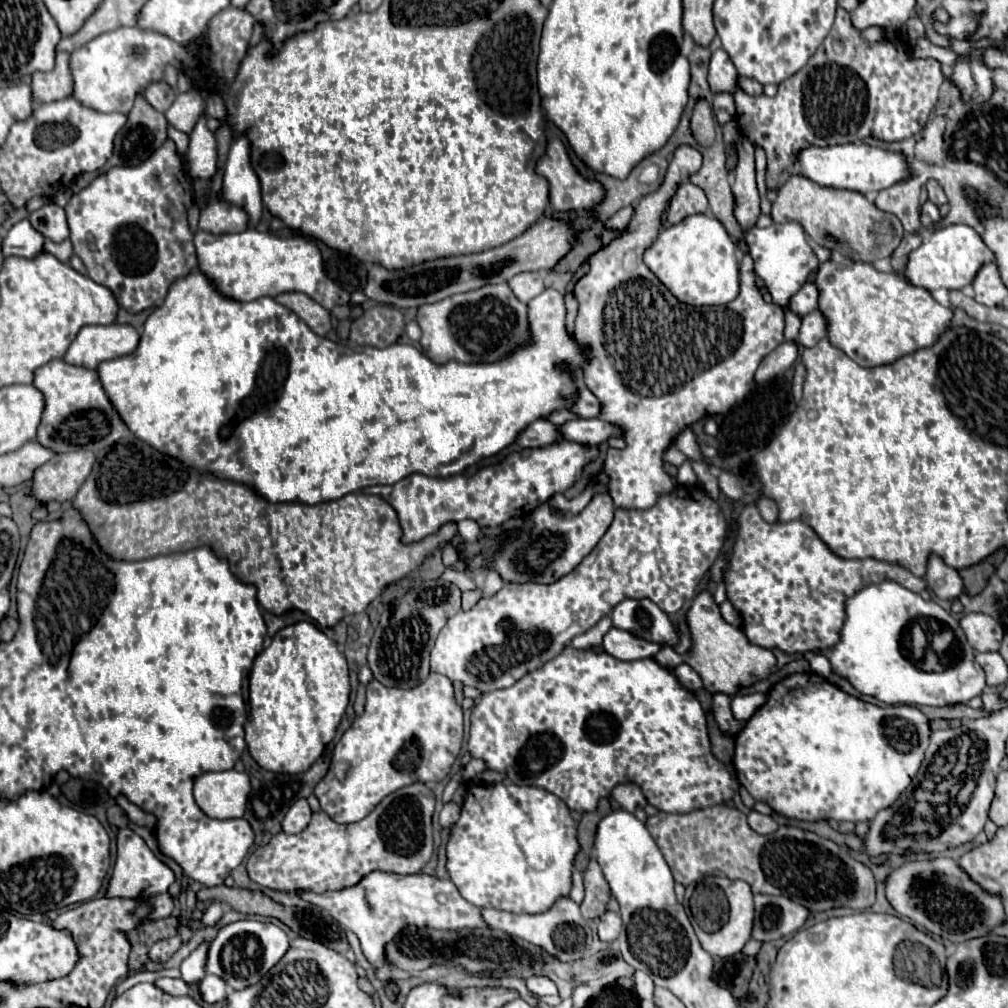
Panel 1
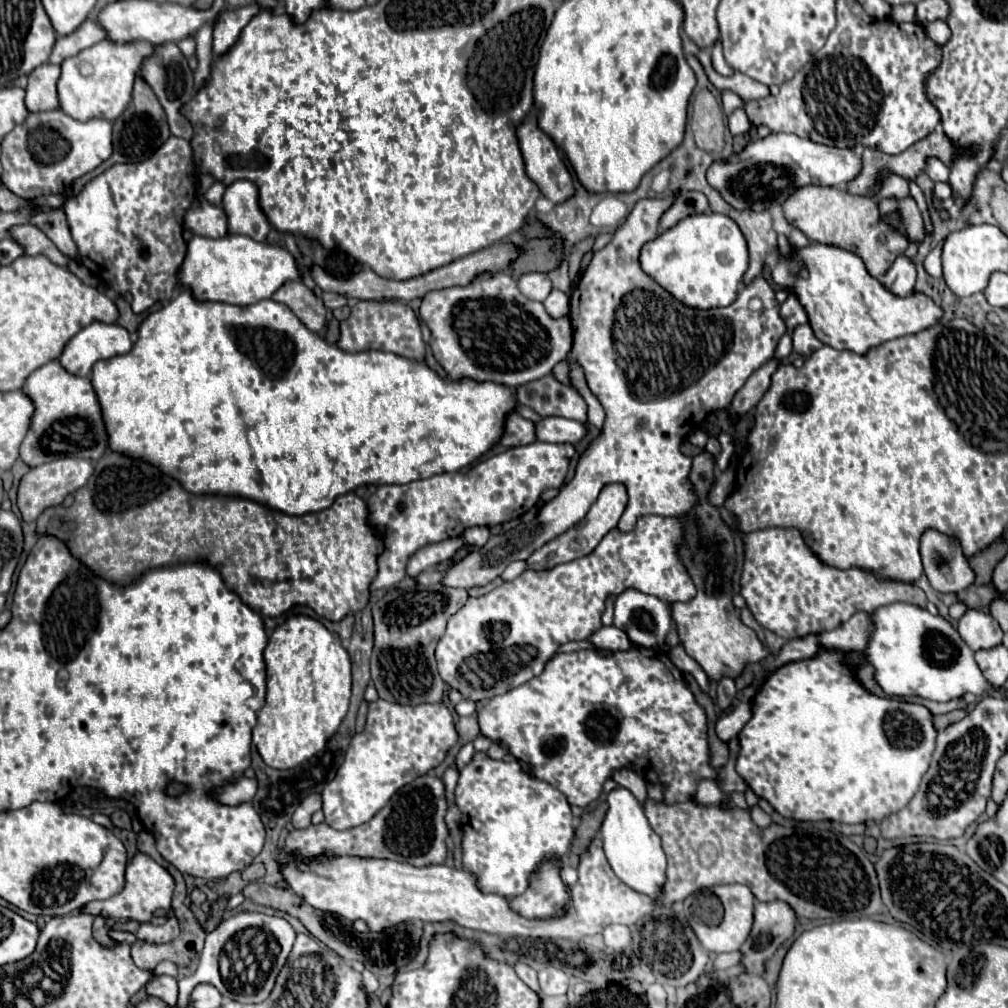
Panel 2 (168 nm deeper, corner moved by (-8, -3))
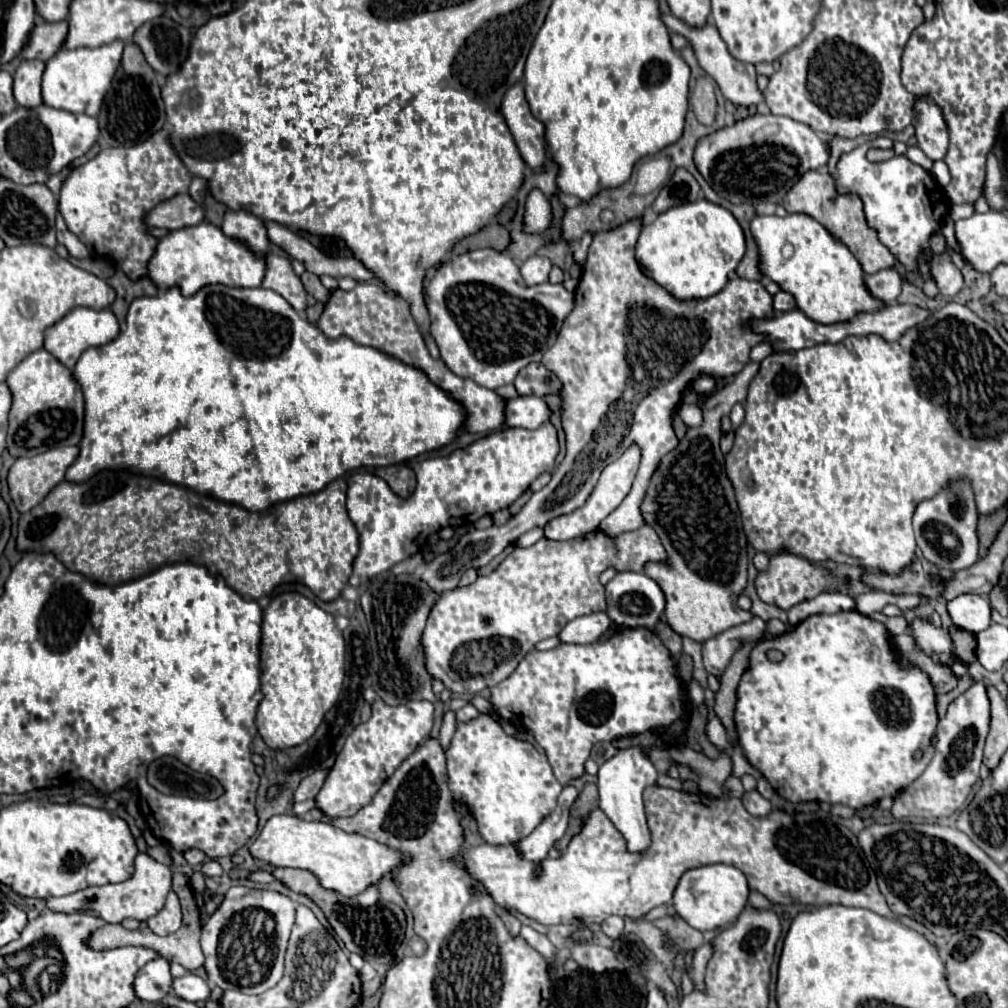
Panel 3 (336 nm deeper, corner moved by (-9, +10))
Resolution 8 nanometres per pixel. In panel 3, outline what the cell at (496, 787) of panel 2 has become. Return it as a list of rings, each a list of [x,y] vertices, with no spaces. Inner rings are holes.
[[[480,714],[476,720],[456,728],[452,744],[446,752],[446,760],[448,784],[454,800],[464,802],[470,808],[478,822],[478,834],[486,840],[486,844],[492,846],[516,846],[542,822],[542,818],[546,818],[546,814],[550,814],[550,810],[554,810],[558,794],[562,792],[562,784],[556,780],[546,756],[540,754],[530,742],[522,742],[504,734],[500,724],[488,714]]]

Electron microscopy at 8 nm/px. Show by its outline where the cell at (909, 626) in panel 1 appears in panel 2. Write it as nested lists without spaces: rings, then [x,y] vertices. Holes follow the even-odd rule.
[[[893,603],[889,607],[877,609],[873,613],[873,621],[875,631],[871,635],[869,647],[865,649],[865,655],[867,661],[875,667],[875,681],[889,697],[925,697],[931,701],[951,701],[955,697],[963,697],[967,691],[983,695],[991,687],[975,663],[975,653],[967,643],[961,643],[957,629],[951,627],[941,615],[931,615],[929,611],[909,603]]]

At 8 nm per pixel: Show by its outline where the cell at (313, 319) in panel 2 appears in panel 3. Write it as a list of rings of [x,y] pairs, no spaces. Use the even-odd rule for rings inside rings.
[[[270,254],[262,286],[284,296],[290,302],[290,306],[294,310],[298,310],[298,314],[304,316],[304,312],[308,308],[308,292],[300,280],[300,276],[292,270],[290,258]]]

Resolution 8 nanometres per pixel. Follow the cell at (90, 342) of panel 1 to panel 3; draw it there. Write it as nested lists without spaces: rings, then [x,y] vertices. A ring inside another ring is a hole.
[[[76,308],[68,316],[64,316],[58,324],[46,330],[44,348],[58,358],[64,366],[74,368],[80,354],[90,346],[104,346],[106,342],[112,342],[120,334],[120,324],[112,310],[92,310],[92,308]]]

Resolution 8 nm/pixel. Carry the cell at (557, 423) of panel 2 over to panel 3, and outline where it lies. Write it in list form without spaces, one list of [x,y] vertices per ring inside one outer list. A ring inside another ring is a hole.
[[[518,396],[514,400],[506,400],[506,426],[536,430],[550,422],[550,416],[550,406],[538,396]]]

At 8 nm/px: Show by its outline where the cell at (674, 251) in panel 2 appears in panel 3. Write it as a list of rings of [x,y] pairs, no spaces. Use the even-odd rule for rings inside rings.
[[[706,200],[666,210],[652,224],[642,228],[636,244],[636,260],[644,268],[646,276],[656,280],[678,300],[718,294],[726,286],[728,274],[734,272],[738,262],[744,258],[744,252],[746,240],[738,220],[730,210]]]

